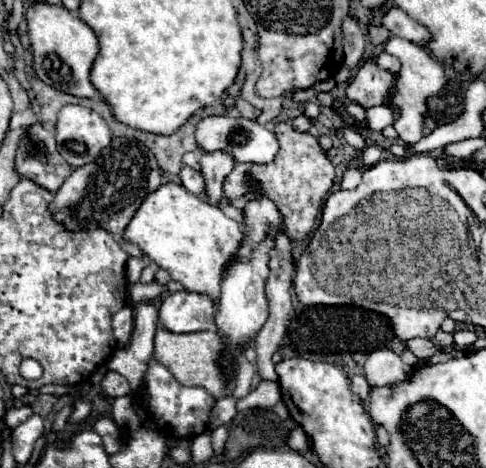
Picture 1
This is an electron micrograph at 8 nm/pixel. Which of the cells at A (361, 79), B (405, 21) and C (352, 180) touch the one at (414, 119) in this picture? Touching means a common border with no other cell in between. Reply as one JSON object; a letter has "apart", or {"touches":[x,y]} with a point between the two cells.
{"A":{"touches":[392,88]},"B":{"touches":[409,41]},"C":"apart"}

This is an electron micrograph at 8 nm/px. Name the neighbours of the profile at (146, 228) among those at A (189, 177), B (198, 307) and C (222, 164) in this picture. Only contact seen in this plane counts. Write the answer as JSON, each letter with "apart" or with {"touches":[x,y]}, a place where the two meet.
{"A":{"touches":[190,191]},"B":{"touches":[200,292]},"C":{"touches":[211,202]}}

